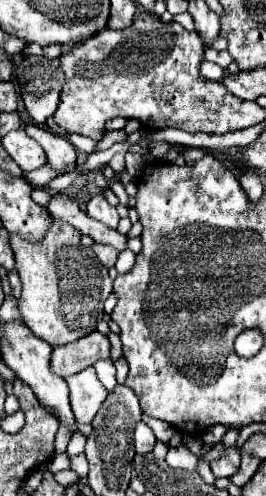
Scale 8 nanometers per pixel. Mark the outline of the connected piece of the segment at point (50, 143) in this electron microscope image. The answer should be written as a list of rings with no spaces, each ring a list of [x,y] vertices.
[[[32,124],[26,126],[24,130],[30,138],[34,138],[42,146],[42,150],[46,152],[46,160],[48,160],[50,168],[64,174],[70,164],[76,164],[76,150],[64,136],[56,136],[52,132],[42,130],[38,126],[32,126]]]

